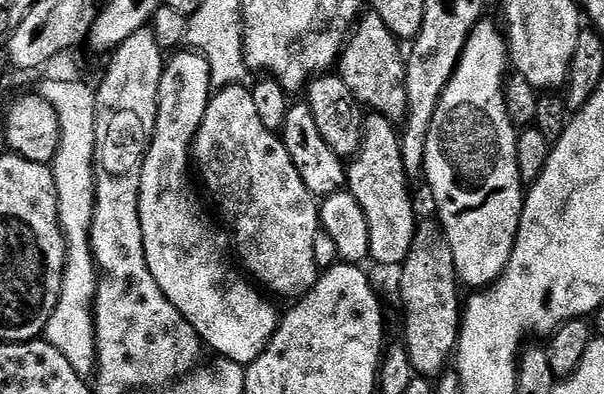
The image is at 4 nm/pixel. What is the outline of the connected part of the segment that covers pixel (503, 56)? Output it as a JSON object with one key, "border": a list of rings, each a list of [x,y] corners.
{"border":[[[482,19],[474,27],[460,57],[456,74],[442,95],[440,110],[436,112],[436,124],[432,136],[428,138],[423,171],[423,176],[428,177],[428,185],[432,188],[432,197],[440,208],[438,219],[454,251],[456,276],[467,288],[469,285],[472,291],[493,285],[510,263],[526,196],[526,182],[520,178],[516,146],[518,127],[510,119],[504,98],[506,78],[510,73],[508,42],[501,26],[499,29],[488,20]]]}

